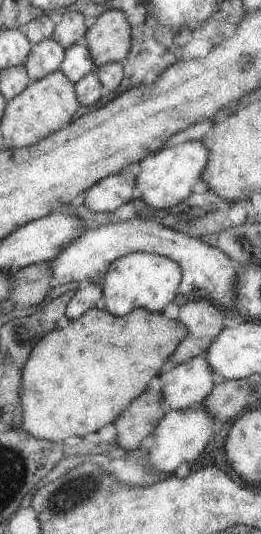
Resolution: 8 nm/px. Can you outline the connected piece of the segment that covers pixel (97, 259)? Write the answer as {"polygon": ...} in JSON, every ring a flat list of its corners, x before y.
{"polygon":[[134,219,126,222,103,224,94,230,78,230,72,242,64,244,62,250,48,261,52,286,66,282,96,283,104,276,106,266,126,254,134,252,152,253,168,258,180,266,181,278,174,302,181,305,184,301,208,300,219,308,232,307,236,296,236,274,239,264,226,256,221,250,203,243,200,239,186,236,181,232,166,228,150,219]]}

